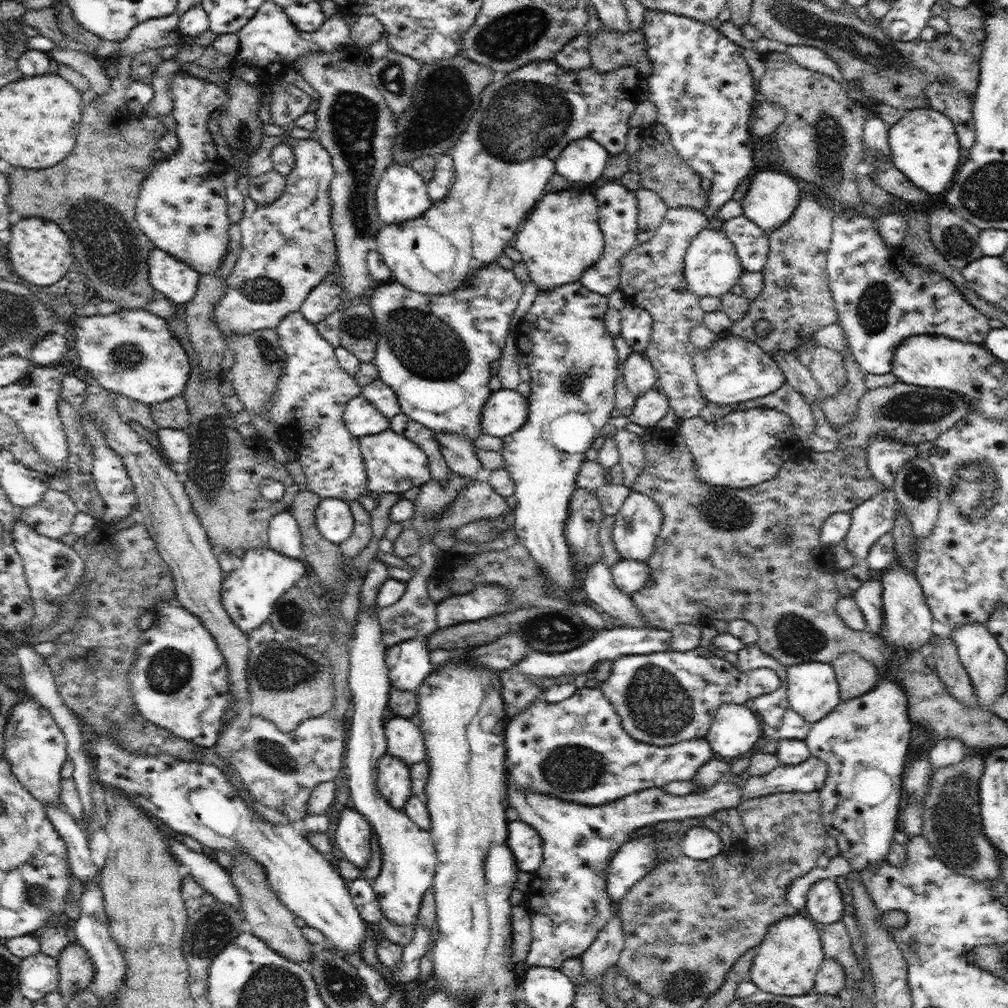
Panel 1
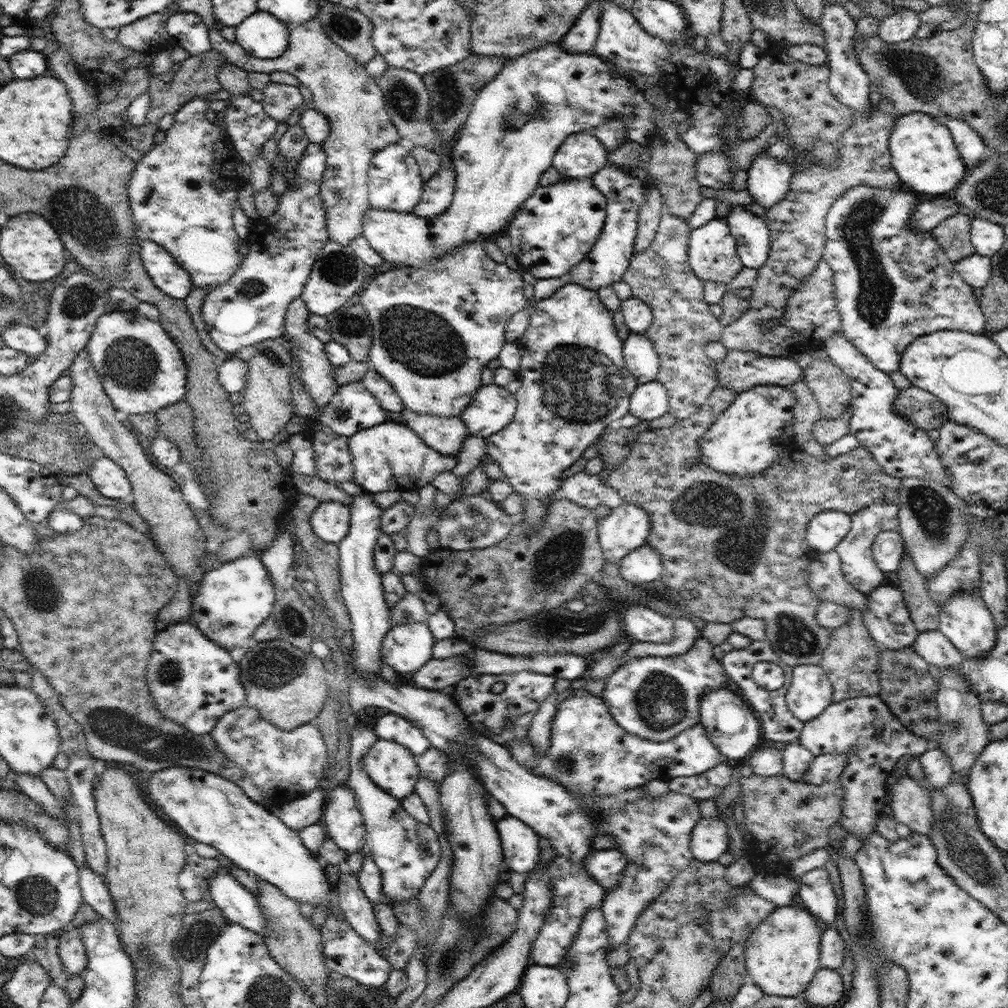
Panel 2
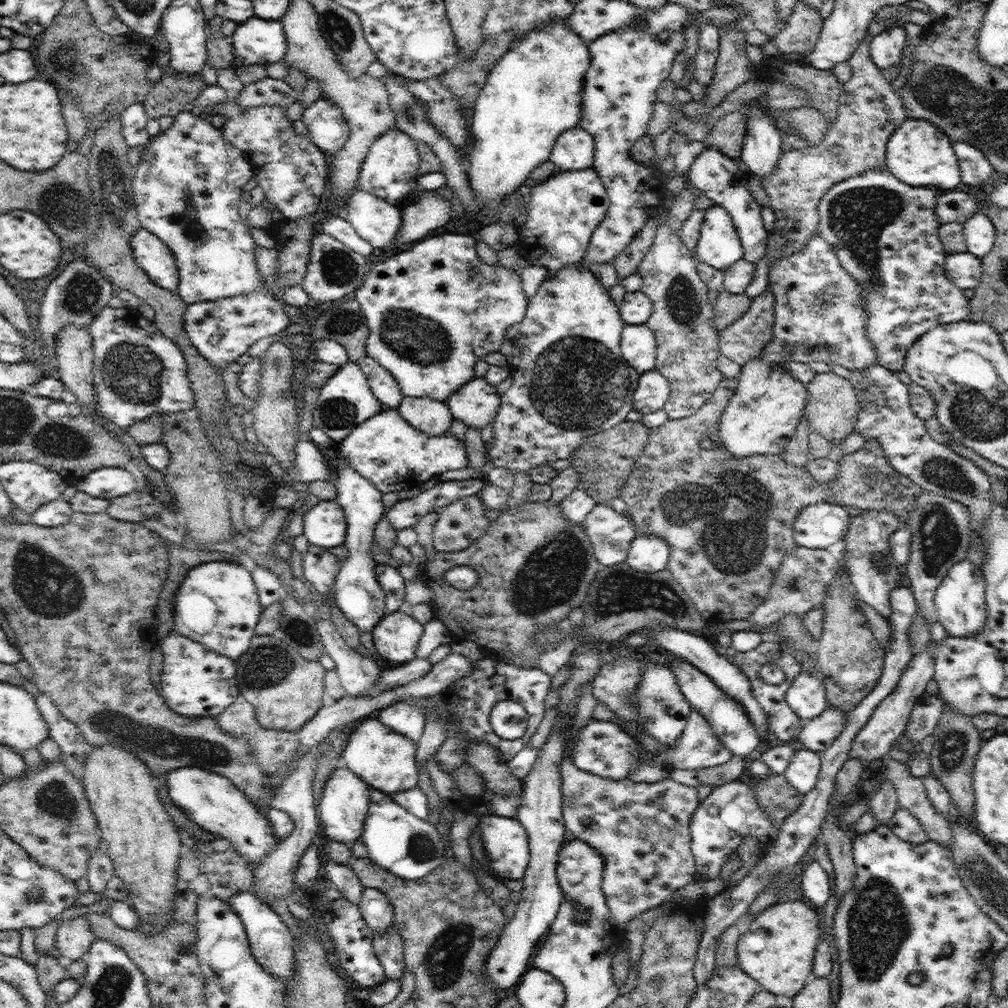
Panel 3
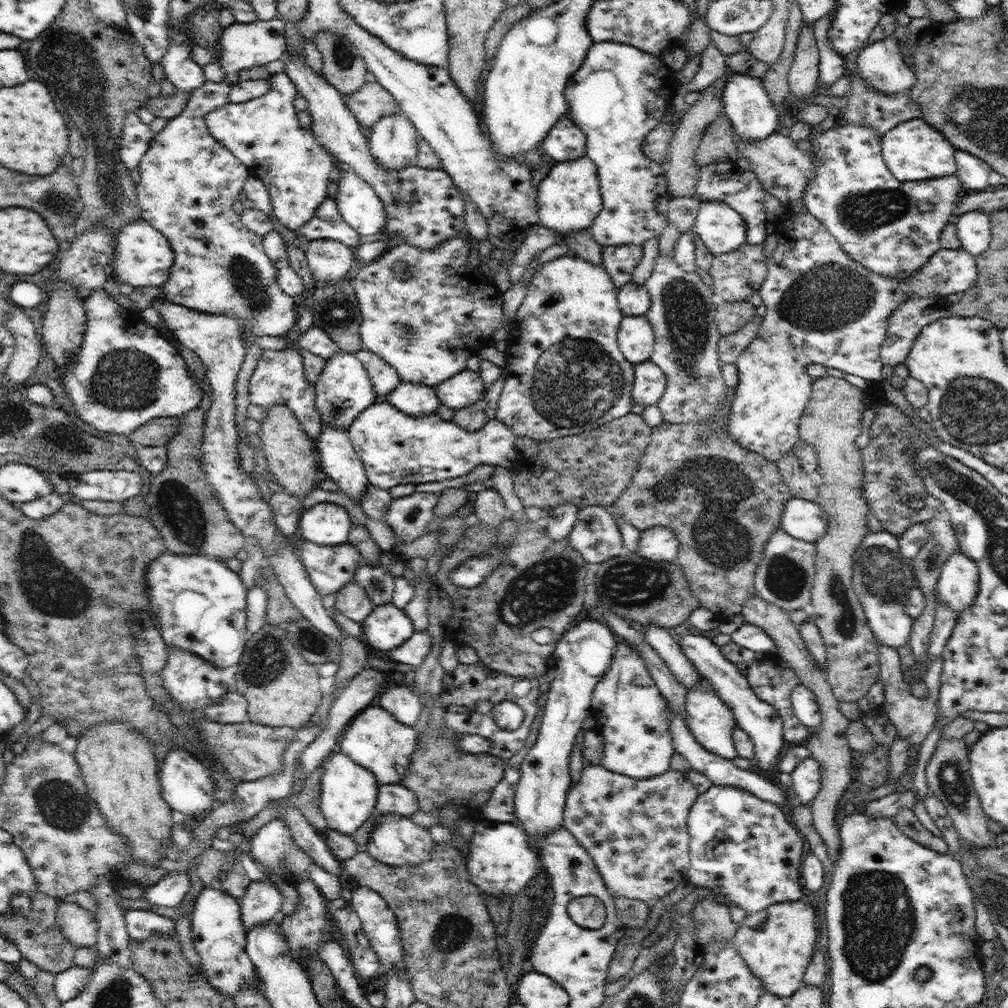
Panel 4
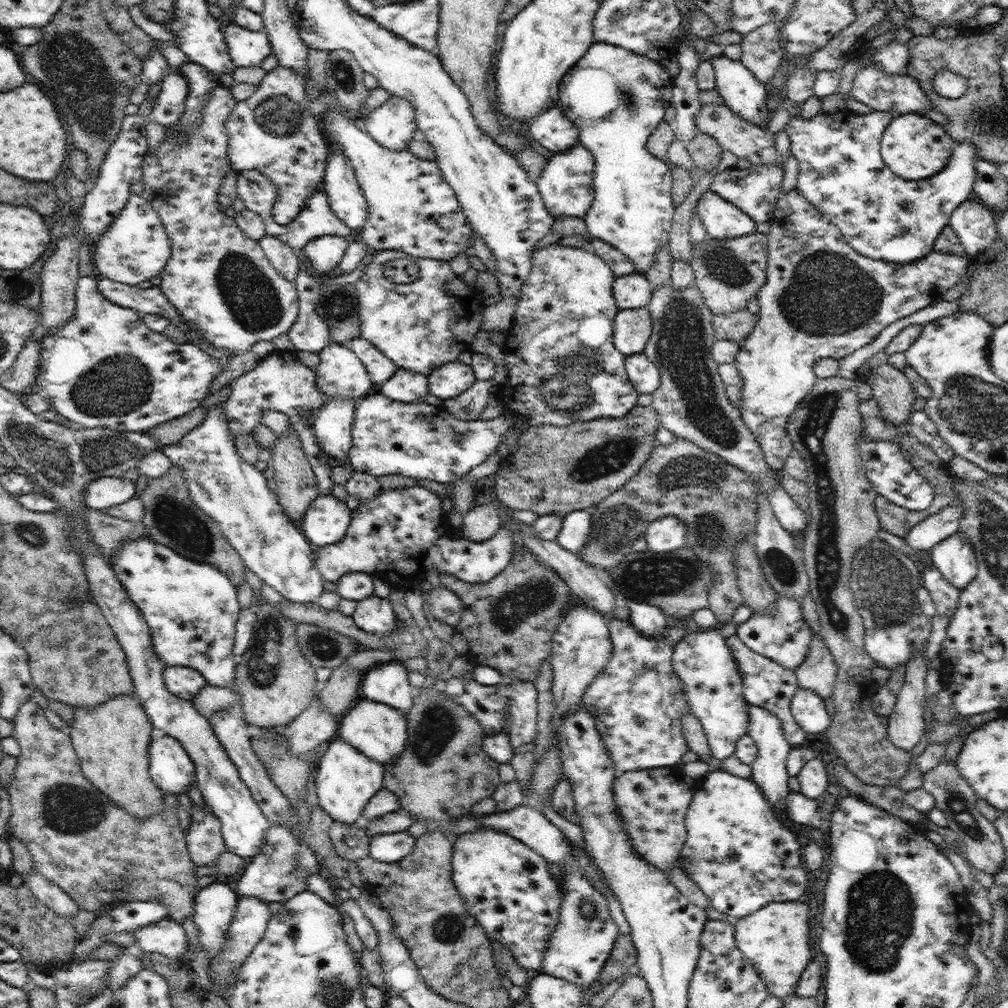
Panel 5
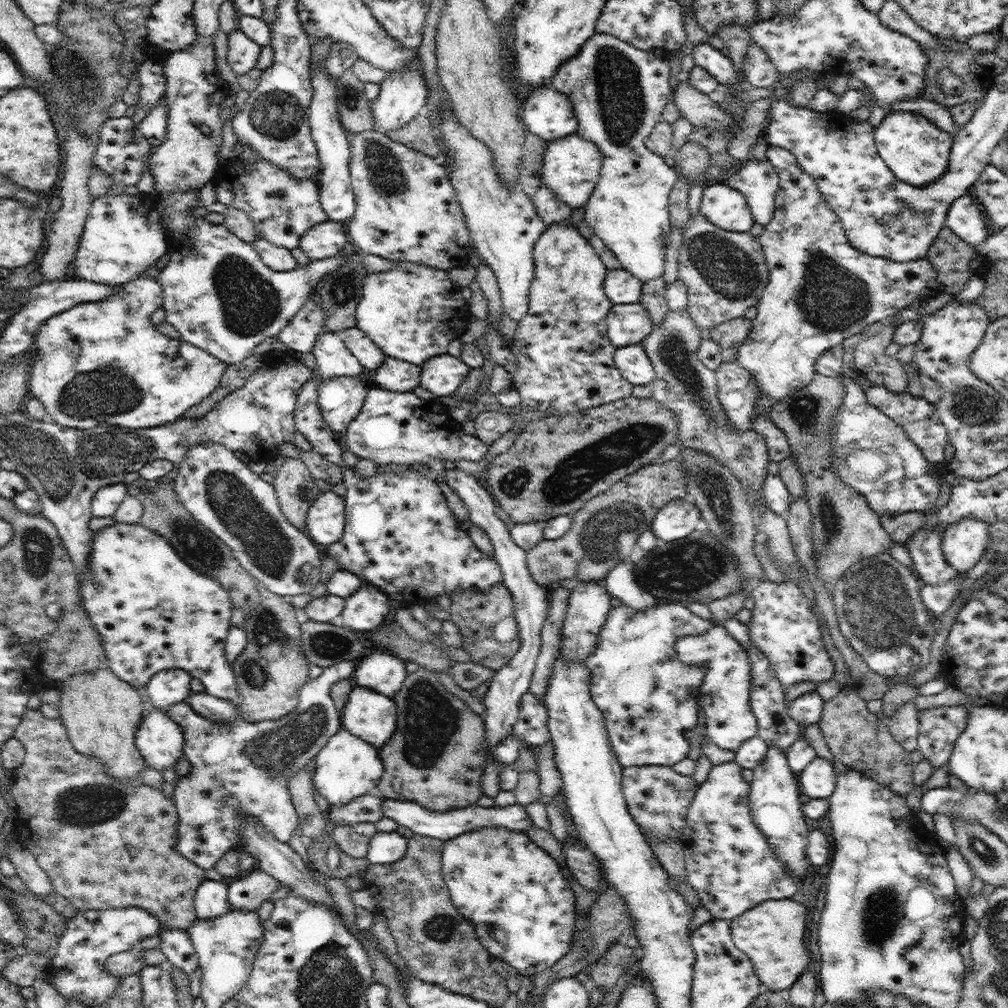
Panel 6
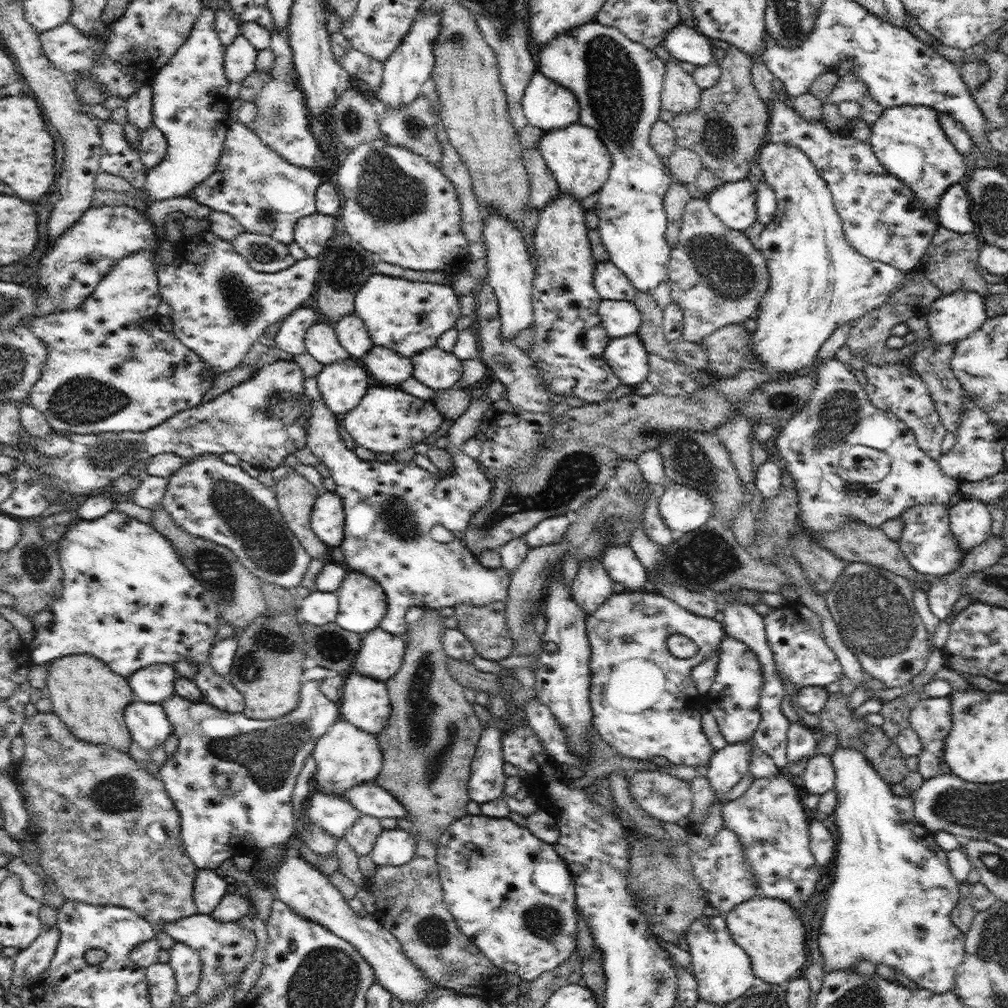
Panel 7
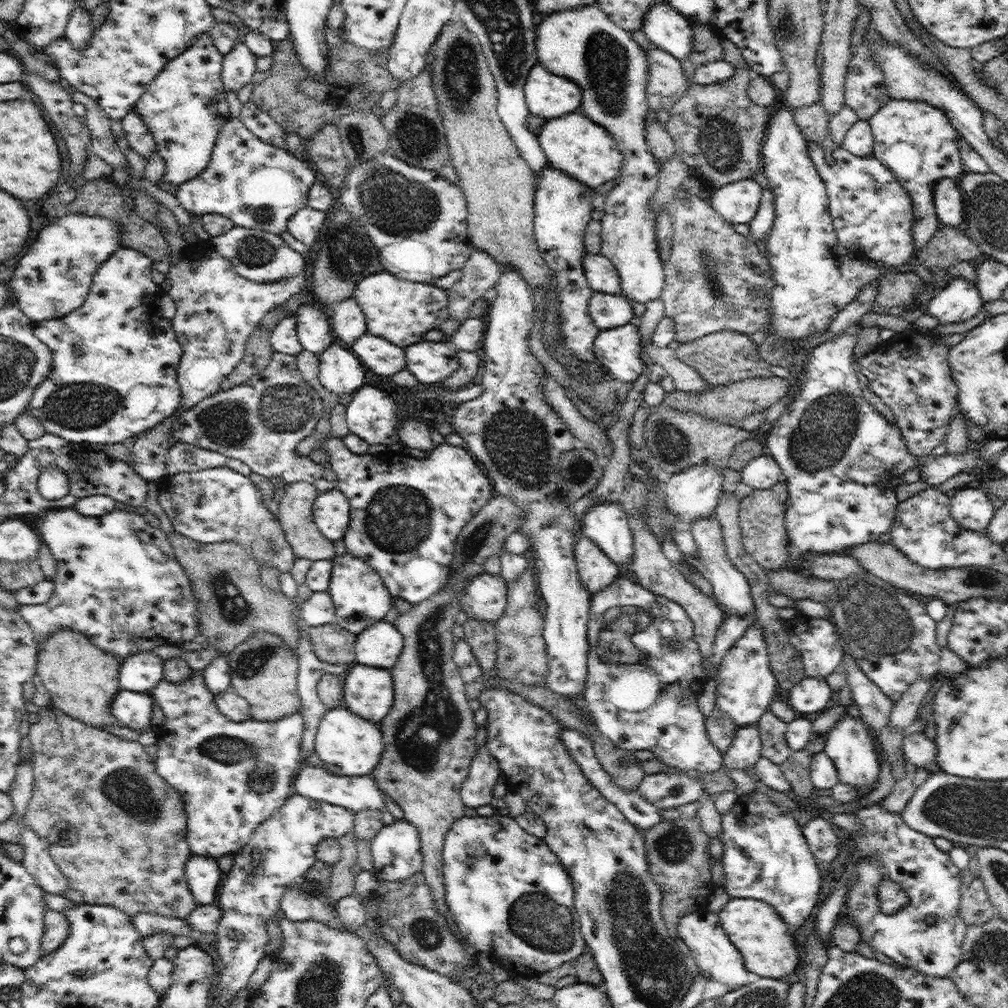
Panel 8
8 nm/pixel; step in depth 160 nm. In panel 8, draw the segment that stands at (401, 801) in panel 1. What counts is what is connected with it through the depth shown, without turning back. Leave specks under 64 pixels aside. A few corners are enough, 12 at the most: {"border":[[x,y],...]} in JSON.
{"border":[[356,662],[343,705],[379,724],[394,704],[391,672]]}

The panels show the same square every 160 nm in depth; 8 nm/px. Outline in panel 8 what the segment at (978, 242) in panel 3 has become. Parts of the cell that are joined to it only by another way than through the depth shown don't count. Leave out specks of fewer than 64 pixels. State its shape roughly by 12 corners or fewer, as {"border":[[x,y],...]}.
{"border":[[959,182],[935,184],[935,211],[946,226],[964,220]]}

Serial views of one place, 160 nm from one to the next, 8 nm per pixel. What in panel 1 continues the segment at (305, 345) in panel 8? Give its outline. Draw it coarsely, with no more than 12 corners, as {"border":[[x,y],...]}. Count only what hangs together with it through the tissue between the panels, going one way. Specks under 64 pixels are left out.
{"border":[[362,394],[346,403],[354,436],[390,428],[389,418]]}

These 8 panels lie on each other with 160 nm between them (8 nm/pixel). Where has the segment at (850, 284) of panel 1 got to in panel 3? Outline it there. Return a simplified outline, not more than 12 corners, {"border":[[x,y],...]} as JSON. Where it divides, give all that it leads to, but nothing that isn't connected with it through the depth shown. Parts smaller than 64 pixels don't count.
{"border":[[886,167],[830,188],[819,233],[863,288],[878,364],[967,320],[940,188]]}

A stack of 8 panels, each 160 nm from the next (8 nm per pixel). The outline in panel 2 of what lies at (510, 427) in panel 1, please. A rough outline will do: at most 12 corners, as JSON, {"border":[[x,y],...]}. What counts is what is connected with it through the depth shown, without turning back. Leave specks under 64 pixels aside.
{"border":[[482,384],[460,418],[488,438],[511,423],[516,396]]}

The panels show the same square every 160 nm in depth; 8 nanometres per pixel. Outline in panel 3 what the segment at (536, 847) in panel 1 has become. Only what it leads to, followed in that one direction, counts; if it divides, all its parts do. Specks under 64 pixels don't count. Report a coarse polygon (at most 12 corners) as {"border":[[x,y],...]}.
{"border":[[481,816],[492,876],[524,878],[526,830],[518,819]]}

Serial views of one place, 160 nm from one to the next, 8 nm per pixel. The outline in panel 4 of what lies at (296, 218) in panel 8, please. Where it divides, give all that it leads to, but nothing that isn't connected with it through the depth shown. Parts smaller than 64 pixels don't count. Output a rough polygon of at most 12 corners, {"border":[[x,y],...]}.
{"border":[[334,239],[304,248],[317,285],[344,282],[355,248]]}

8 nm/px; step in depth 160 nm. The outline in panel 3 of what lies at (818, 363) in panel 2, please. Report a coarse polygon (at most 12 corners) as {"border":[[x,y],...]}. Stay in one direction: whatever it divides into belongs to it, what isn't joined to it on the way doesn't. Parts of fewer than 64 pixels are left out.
{"border":[[833,371],[805,386],[803,414],[810,430],[833,444],[855,432],[859,406],[854,385]]}

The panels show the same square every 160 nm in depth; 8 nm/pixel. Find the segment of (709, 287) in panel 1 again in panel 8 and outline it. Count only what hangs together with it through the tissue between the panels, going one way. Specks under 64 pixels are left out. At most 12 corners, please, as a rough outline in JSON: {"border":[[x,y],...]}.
{"border":[[755,179],[717,188],[711,205],[732,225],[749,224],[762,191]]}

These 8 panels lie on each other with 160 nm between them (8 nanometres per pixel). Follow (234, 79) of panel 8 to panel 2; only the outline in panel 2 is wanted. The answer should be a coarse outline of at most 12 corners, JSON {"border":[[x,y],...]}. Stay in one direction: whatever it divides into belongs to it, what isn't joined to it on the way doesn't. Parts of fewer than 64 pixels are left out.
{"border":[[256,11],[235,27],[248,56],[280,58],[291,26]]}

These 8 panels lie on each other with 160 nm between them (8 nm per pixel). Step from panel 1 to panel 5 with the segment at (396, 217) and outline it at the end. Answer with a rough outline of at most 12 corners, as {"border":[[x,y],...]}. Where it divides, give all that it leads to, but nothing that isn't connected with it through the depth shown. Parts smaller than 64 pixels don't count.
{"border":[[394,95],[360,124],[378,144],[406,150],[413,106]]}

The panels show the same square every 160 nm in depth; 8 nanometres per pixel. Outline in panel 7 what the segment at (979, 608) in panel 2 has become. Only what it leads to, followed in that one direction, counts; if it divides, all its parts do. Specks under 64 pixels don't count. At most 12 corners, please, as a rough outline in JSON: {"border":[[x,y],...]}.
{"border":[[961,498],[948,509],[963,552],[991,537],[992,508]]}

